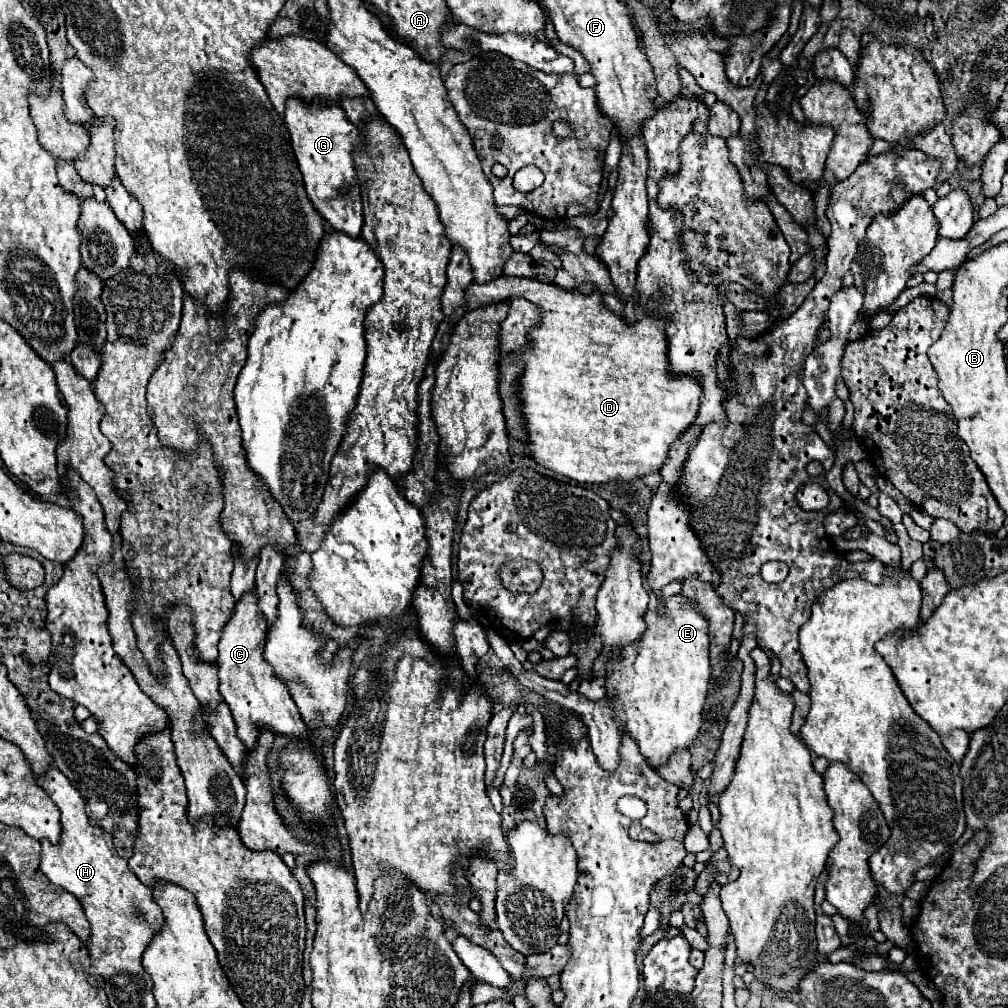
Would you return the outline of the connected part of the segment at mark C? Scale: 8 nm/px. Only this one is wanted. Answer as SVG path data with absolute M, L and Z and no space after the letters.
M256 592L244 594L232 610L228 624L224 626L222 638L218 642L218 678L220 678L220 694L230 706L230 712L236 722L238 738L246 746L254 746L258 728L256 726L270 726L276 734L284 734L288 738L300 738L306 732L304 720L288 694L286 686L276 680L272 668L264 662L262 650L266 642L268 622L260 608L256 606Z

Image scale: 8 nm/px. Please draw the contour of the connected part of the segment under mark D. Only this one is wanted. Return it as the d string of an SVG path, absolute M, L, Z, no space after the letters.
M500 276L492 282L486 282L486 284L472 284L468 286L468 294L464 296L466 298L466 308L472 310L472 308L480 308L480 306L488 306L488 304L496 304L496 302L506 302L510 298L526 298L528 302L532 302L534 306L540 306L540 322L528 332L528 350L524 350L522 358L516 360L512 356L512 362L522 362L524 366L524 372L520 374L520 400L524 400L524 422L528 422L528 456L548 468L548 470L554 470L562 476L568 476L576 482L582 482L582 484L602 484L602 482L608 482L608 480L624 480L624 482L630 482L634 476L636 478L642 478L644 474L648 472L658 472L660 466L664 464L666 456L668 456L668 450L672 446L672 442L694 422L696 414L698 414L698 400L700 400L700 382L696 378L688 378L688 376L682 376L682 378L674 378L670 376L668 372L668 360L666 360L666 336L664 336L664 320L652 320L648 316L640 318L636 324L632 326L626 326L626 322L610 312L608 308L602 306L602 300L600 300L600 292L592 292L592 294L580 294L580 292L566 292L554 284L544 284L544 282L538 282L536 278L514 278L514 276Z

